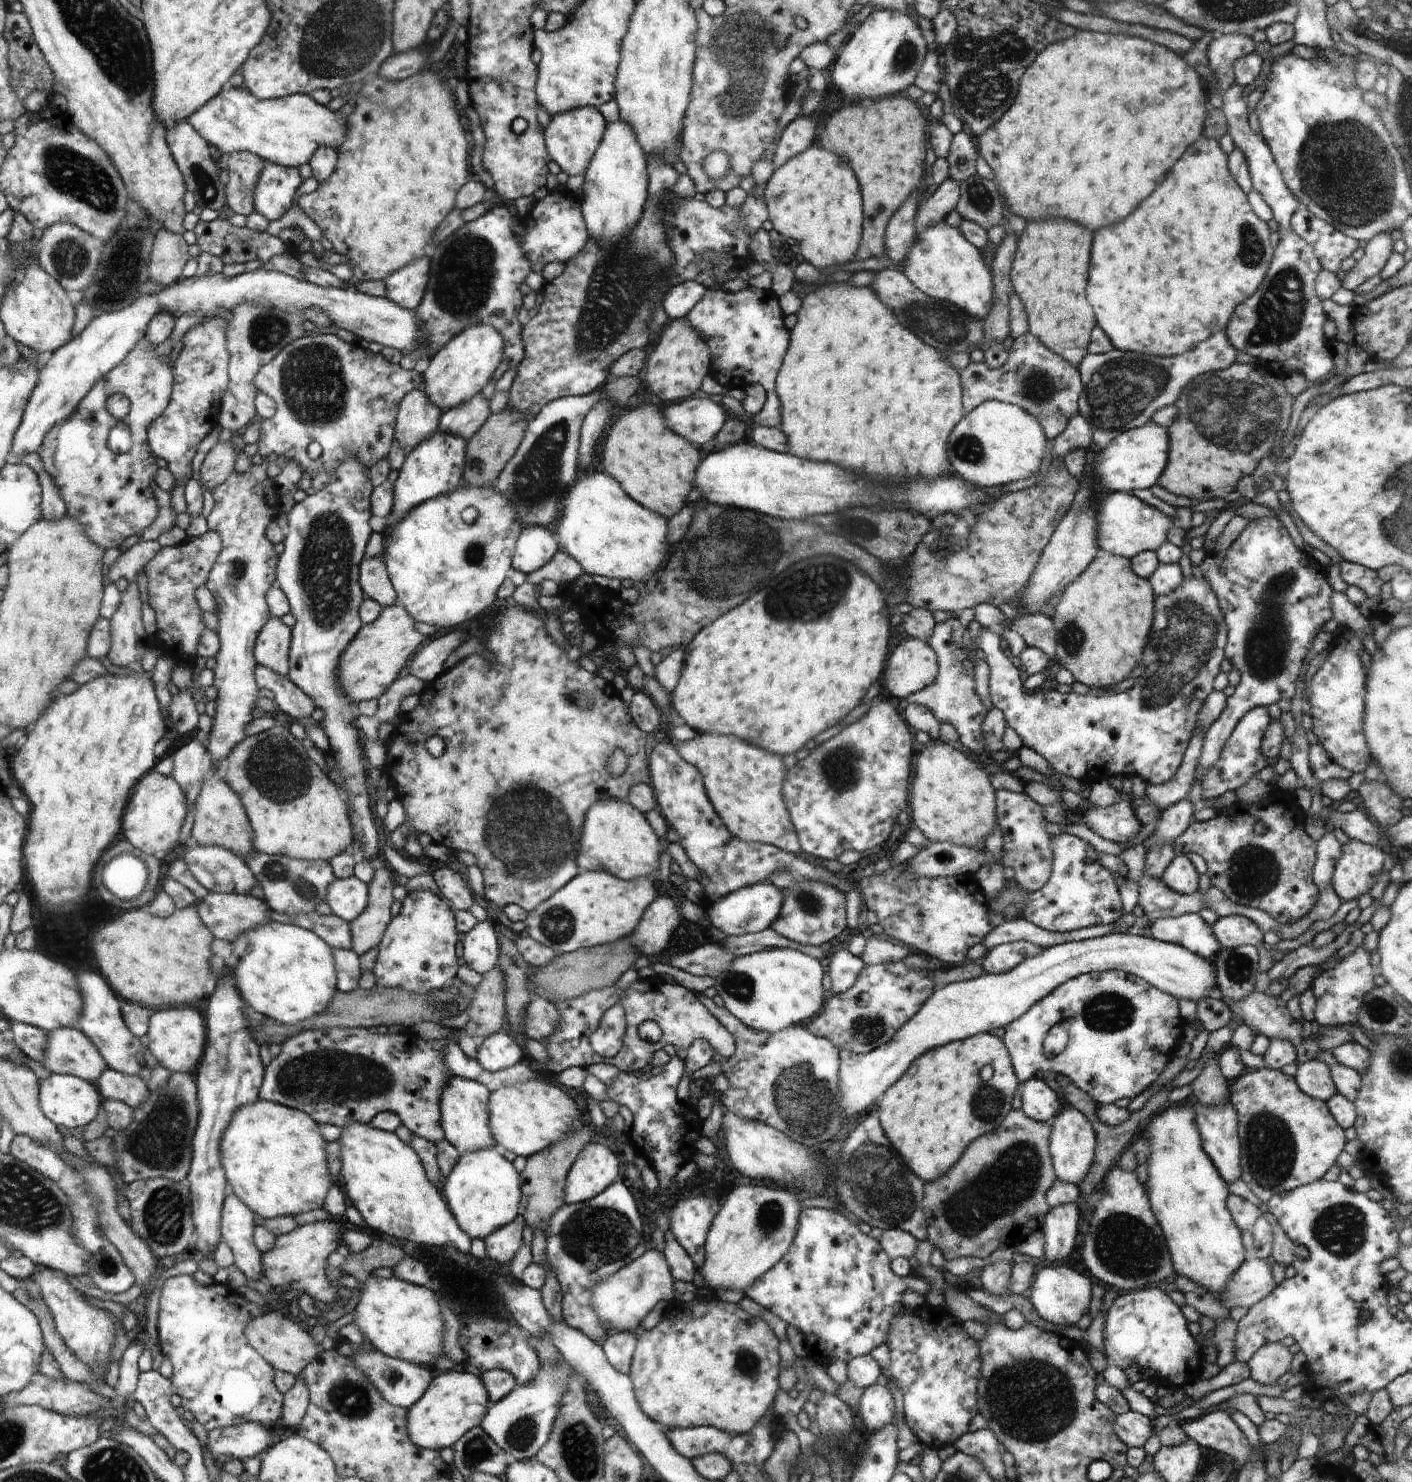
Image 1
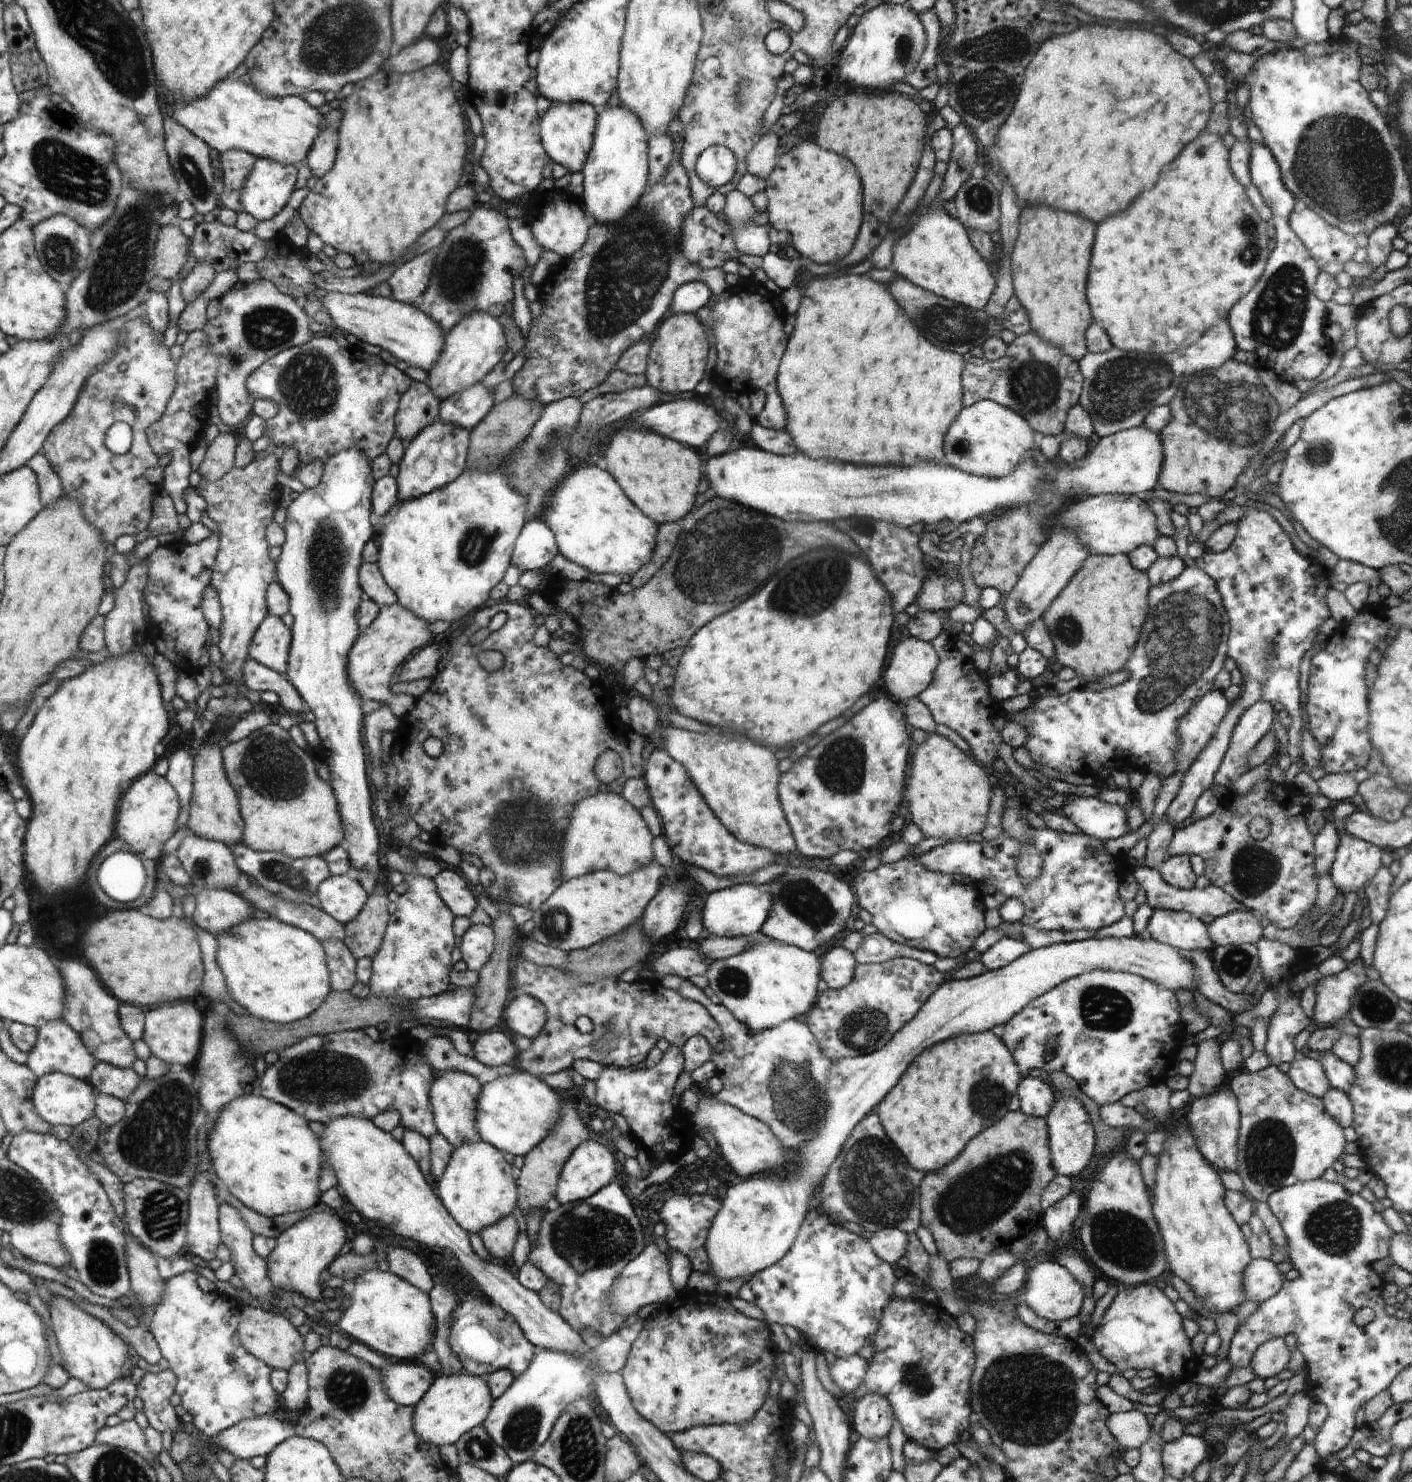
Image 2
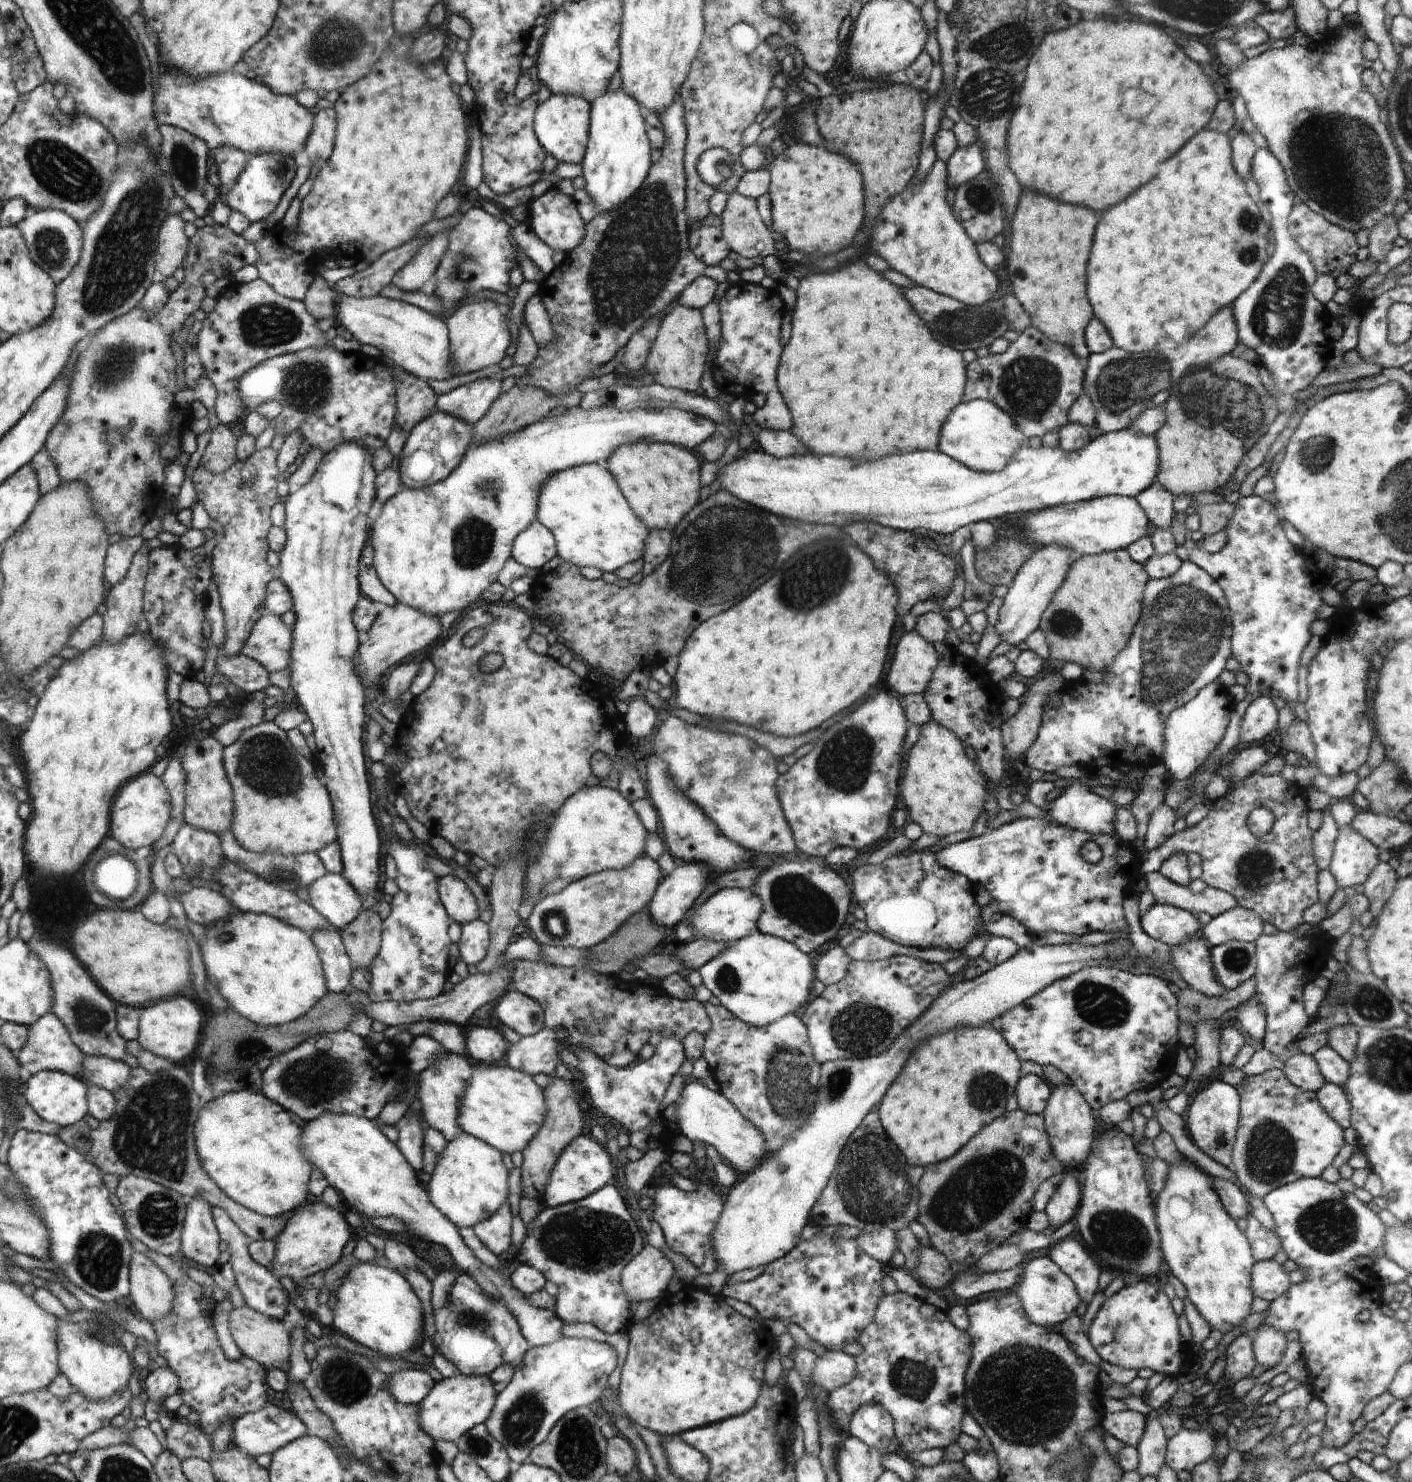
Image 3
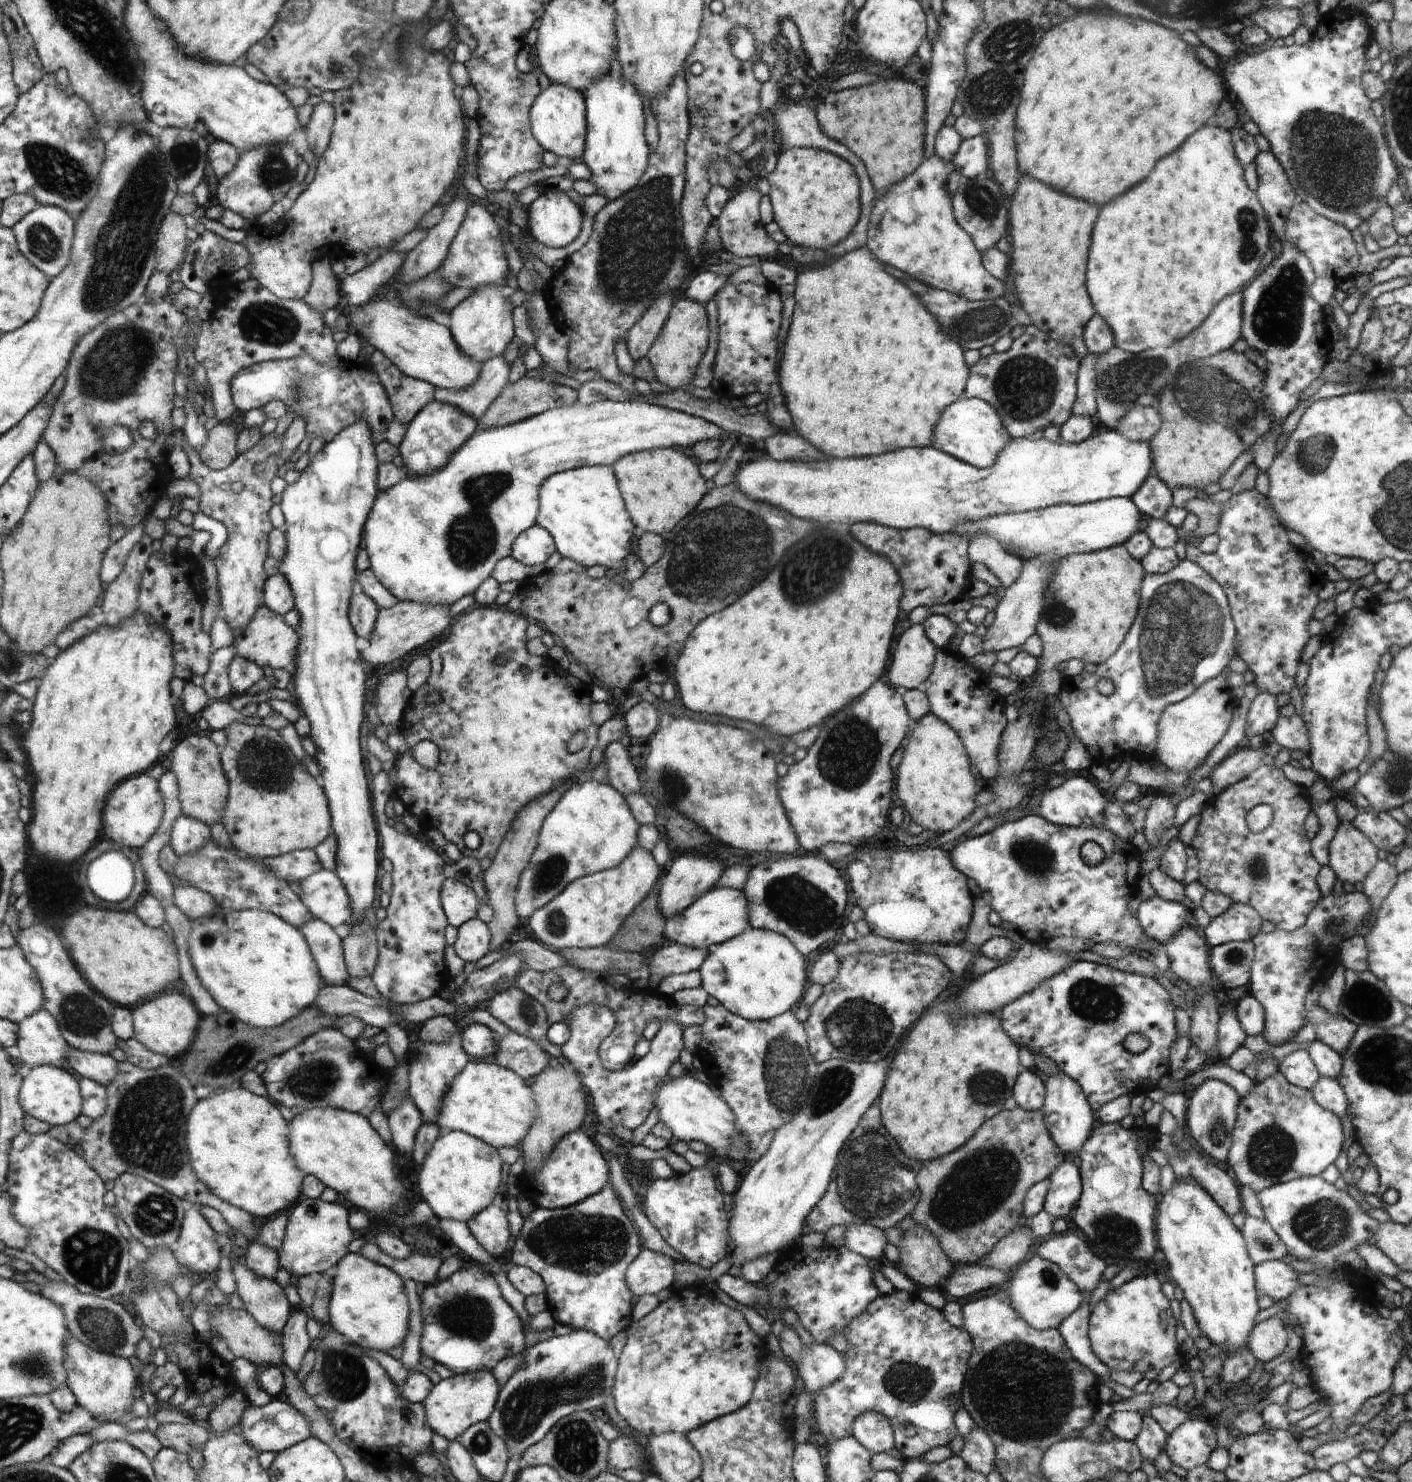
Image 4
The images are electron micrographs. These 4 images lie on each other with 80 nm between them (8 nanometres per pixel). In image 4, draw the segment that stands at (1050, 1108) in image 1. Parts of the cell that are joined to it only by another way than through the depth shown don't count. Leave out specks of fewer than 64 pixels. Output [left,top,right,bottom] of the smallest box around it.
[1013,1069,1045,1110]

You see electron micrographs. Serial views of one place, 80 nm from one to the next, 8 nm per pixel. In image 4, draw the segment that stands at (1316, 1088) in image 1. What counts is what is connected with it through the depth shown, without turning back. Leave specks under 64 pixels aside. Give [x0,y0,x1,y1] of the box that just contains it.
[1278,1048,1320,1089]

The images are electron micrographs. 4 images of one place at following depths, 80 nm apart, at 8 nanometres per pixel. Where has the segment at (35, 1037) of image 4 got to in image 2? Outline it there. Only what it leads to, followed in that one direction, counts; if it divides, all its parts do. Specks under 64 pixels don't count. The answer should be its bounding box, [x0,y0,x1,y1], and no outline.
[27,1020,98,1080]

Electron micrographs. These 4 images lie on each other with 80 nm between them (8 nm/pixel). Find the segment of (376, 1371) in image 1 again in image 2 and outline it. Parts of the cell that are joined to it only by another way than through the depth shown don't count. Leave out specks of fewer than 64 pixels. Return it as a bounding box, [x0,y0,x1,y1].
[380,1361,436,1408]

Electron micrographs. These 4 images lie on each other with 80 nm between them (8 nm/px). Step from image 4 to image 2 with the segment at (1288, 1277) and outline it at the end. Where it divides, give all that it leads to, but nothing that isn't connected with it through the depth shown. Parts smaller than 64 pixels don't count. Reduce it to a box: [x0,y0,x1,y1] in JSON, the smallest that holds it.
[1244,1259,1286,1302]

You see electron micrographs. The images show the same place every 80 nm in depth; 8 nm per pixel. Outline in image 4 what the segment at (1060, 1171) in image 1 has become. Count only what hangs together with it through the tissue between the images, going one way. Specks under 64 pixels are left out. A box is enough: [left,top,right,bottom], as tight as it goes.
[1042,1070,1094,1154]

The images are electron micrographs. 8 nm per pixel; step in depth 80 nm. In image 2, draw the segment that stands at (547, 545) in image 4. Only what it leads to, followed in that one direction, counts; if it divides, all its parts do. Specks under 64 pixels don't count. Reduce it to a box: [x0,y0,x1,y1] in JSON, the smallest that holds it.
[516,519,559,572]

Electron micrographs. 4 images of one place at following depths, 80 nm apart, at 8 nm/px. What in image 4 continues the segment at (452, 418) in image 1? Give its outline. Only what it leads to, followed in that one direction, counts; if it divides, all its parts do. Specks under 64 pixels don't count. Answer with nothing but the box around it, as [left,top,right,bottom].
[434,356,510,420]

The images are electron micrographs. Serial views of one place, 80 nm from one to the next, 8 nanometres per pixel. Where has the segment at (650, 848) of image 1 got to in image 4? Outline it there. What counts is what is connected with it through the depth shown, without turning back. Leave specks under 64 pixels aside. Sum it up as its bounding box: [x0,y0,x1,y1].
[514,780,639,919]

